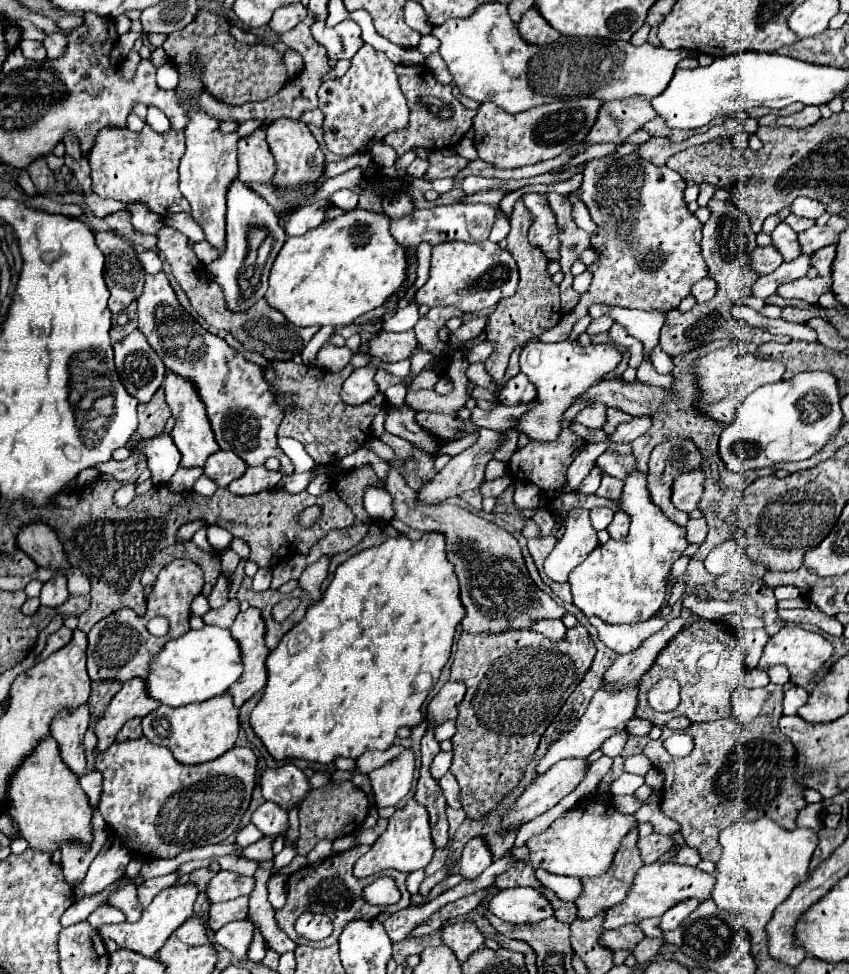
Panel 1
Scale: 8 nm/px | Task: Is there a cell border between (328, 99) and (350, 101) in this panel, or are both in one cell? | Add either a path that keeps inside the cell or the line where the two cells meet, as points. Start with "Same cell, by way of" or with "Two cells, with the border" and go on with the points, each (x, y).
Same cell, by way of (339, 104)

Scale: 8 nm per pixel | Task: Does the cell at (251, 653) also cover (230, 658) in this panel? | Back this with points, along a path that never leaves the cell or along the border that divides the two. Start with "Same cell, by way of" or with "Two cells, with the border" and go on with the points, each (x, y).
Two cells, with the border (228, 693), (228, 690), (240, 679), (243, 672), (242, 651), (238, 640), (232, 636), (229, 629)

